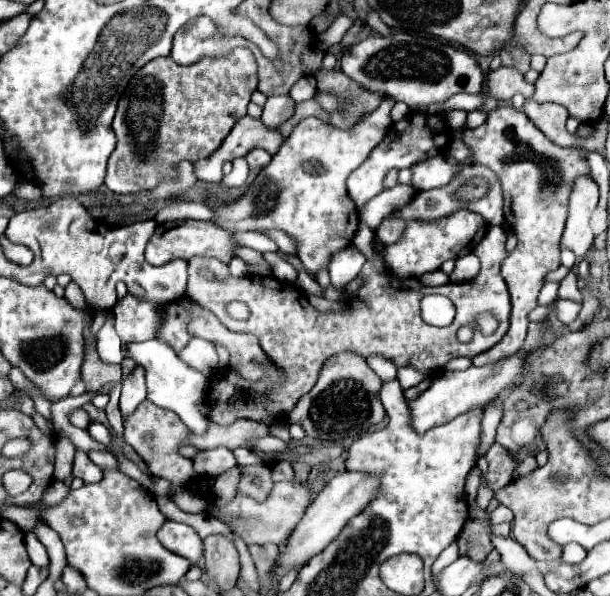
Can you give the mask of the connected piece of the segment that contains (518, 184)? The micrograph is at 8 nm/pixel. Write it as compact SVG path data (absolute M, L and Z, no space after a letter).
M497 107L487 115L487 121L481 127L453 131L451 135L471 149L469 165L485 165L499 177L505 223L517 235L515 251L501 265L501 275L511 295L509 331L495 347L473 357L473 365L483 367L521 351L529 323L527 313L537 307L537 295L543 287L543 277L561 265L559 239L567 221L569 195L579 177L589 177L589 163L581 149L557 147L533 125L533 121L523 111L513 107Z

